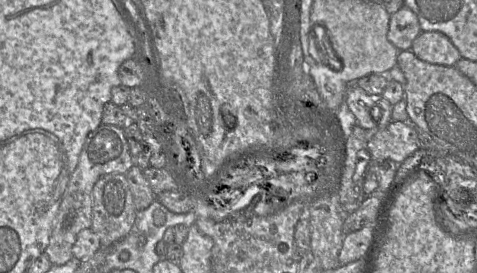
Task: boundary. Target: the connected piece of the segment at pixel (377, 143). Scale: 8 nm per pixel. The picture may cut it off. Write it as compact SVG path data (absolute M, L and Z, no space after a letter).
M391 121L386 127L371 133L368 150L371 160L392 160L401 164L420 148L418 135L413 127Z

